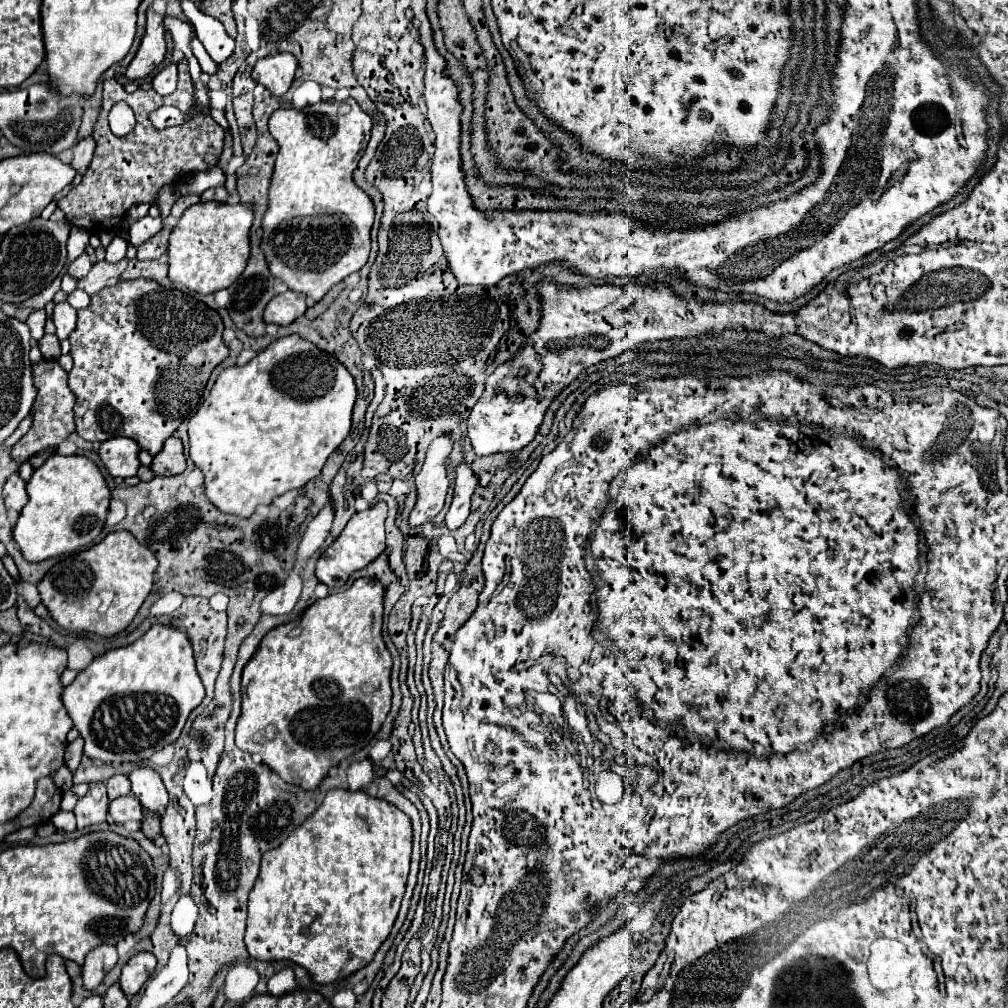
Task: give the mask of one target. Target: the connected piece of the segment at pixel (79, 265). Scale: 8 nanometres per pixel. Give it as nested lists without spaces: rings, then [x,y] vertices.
[[[83,253],[81,257],[77,257],[69,267],[67,267],[67,273],[69,275],[73,275],[73,277],[77,277],[77,279],[81,279],[81,277],[85,277],[87,273],[89,273],[89,269],[91,269],[91,259],[89,259],[89,255],[87,253]]]

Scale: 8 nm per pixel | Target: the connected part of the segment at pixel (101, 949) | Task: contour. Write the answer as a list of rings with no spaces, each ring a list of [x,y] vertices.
[[[99,945],[95,947],[95,951],[91,951],[85,957],[85,963],[81,967],[83,971],[83,985],[87,991],[93,991],[103,977],[107,975],[107,971],[111,971],[111,967],[115,967],[117,963],[117,949],[115,945]]]

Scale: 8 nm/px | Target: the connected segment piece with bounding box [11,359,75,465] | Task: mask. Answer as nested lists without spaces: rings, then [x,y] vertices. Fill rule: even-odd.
[[[43,359],[39,363],[33,363],[33,383],[37,389],[37,399],[31,409],[33,425],[27,431],[27,435],[21,437],[11,449],[11,459],[19,465],[29,461],[33,455],[37,455],[41,451],[47,451],[47,449],[57,451],[59,443],[65,441],[75,431],[75,419],[73,419],[75,395],[67,387],[67,371],[57,361]]]

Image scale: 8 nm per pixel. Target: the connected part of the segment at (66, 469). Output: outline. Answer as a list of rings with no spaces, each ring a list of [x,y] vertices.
[[[51,455],[27,483],[29,503],[23,507],[13,537],[31,563],[39,563],[63,553],[81,551],[91,547],[105,527],[111,491],[99,467],[81,455]]]

